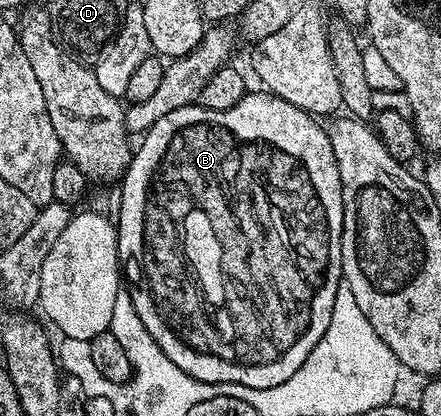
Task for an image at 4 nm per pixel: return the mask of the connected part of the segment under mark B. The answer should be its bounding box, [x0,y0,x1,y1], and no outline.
[116,93,342,389]

